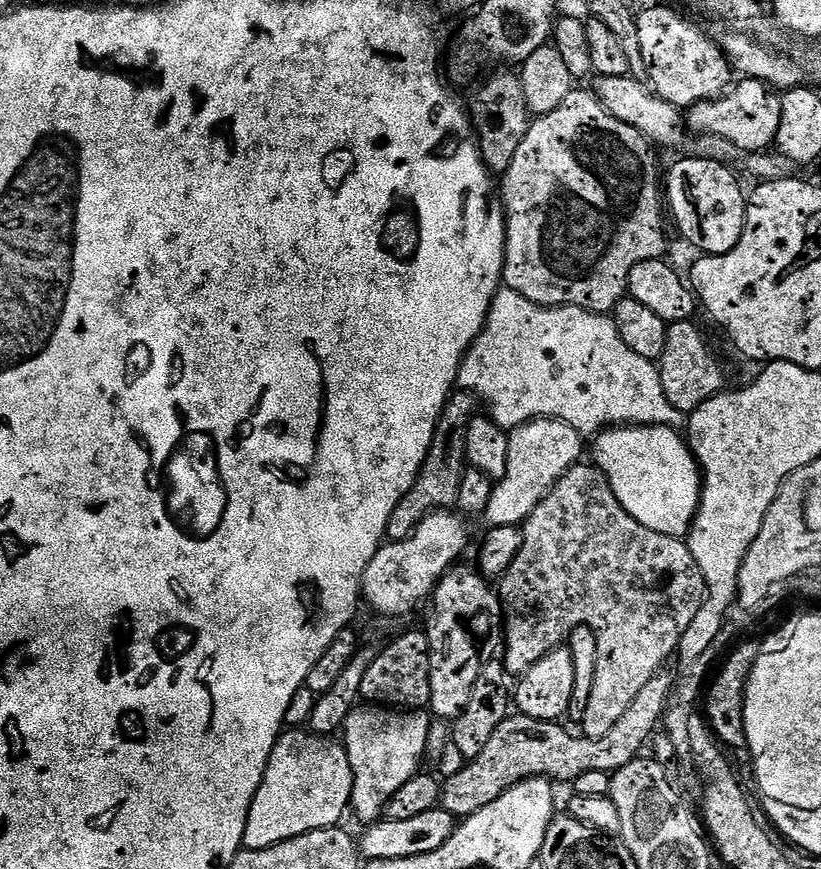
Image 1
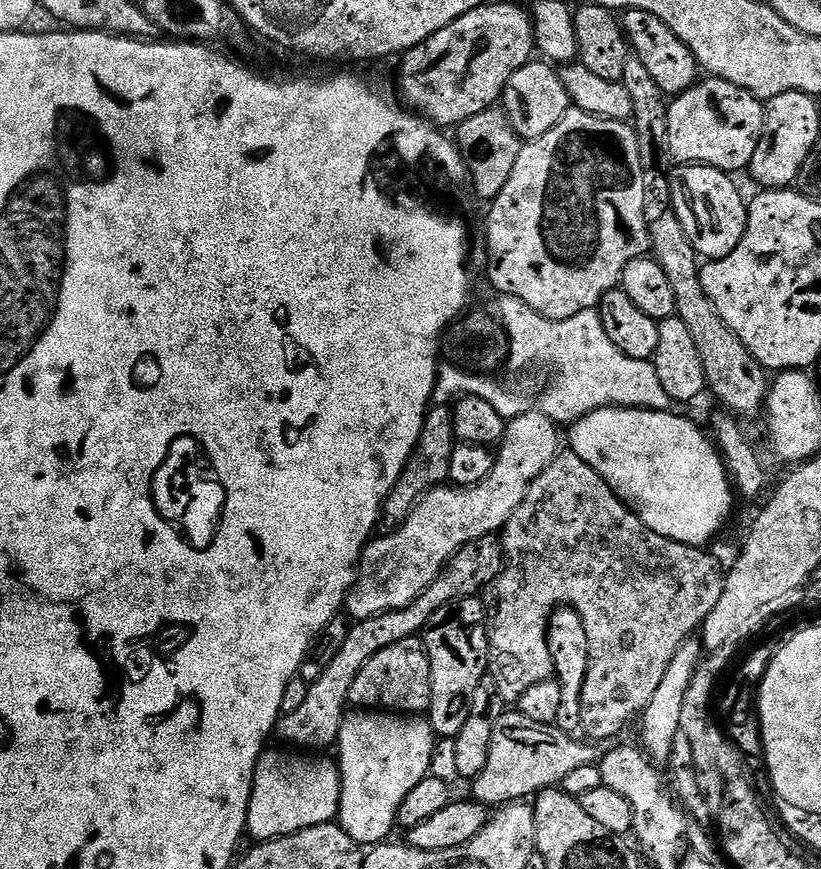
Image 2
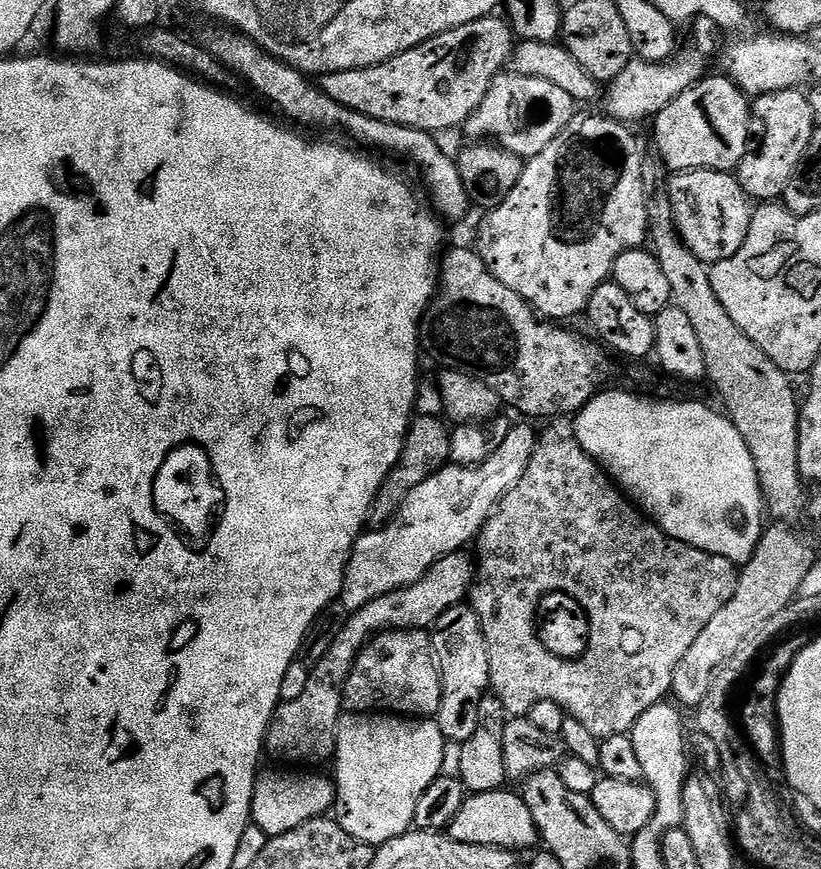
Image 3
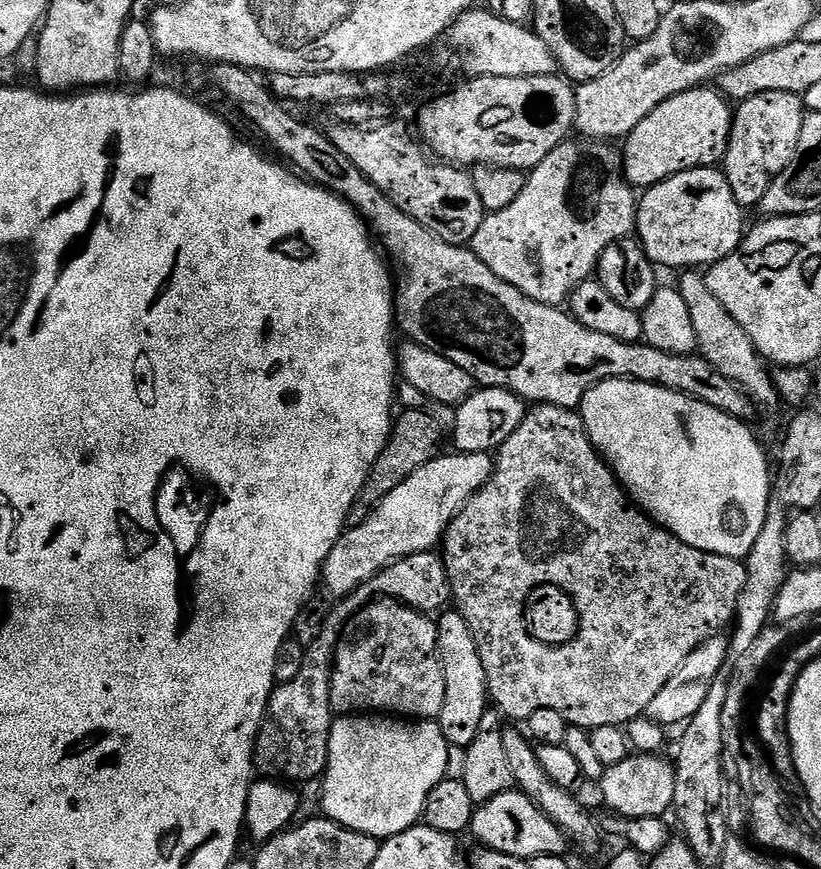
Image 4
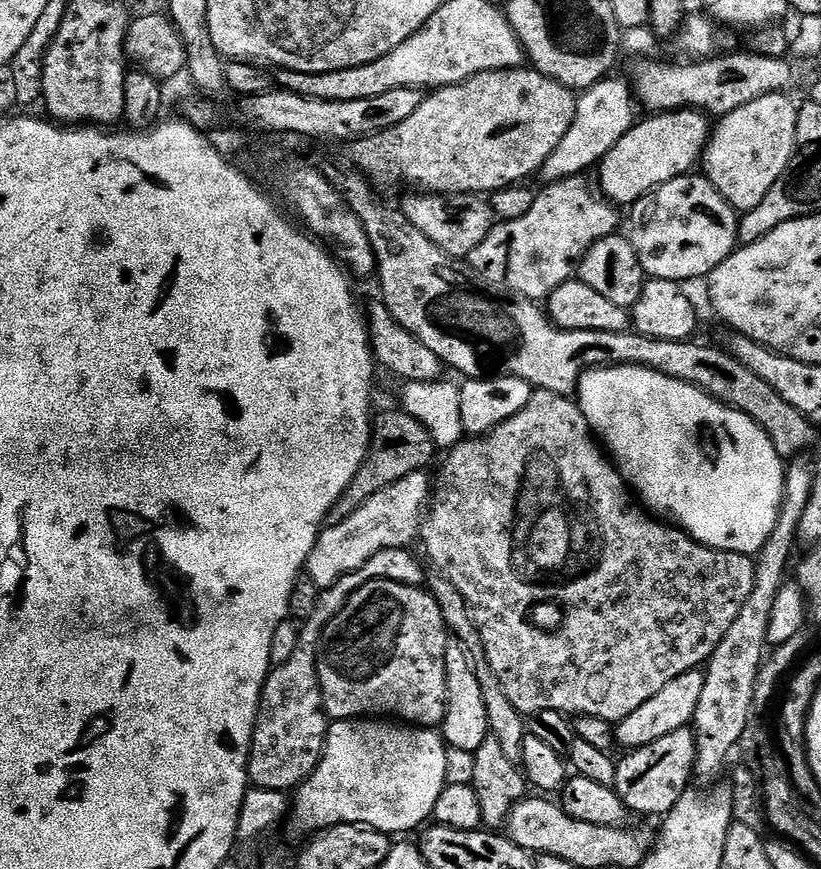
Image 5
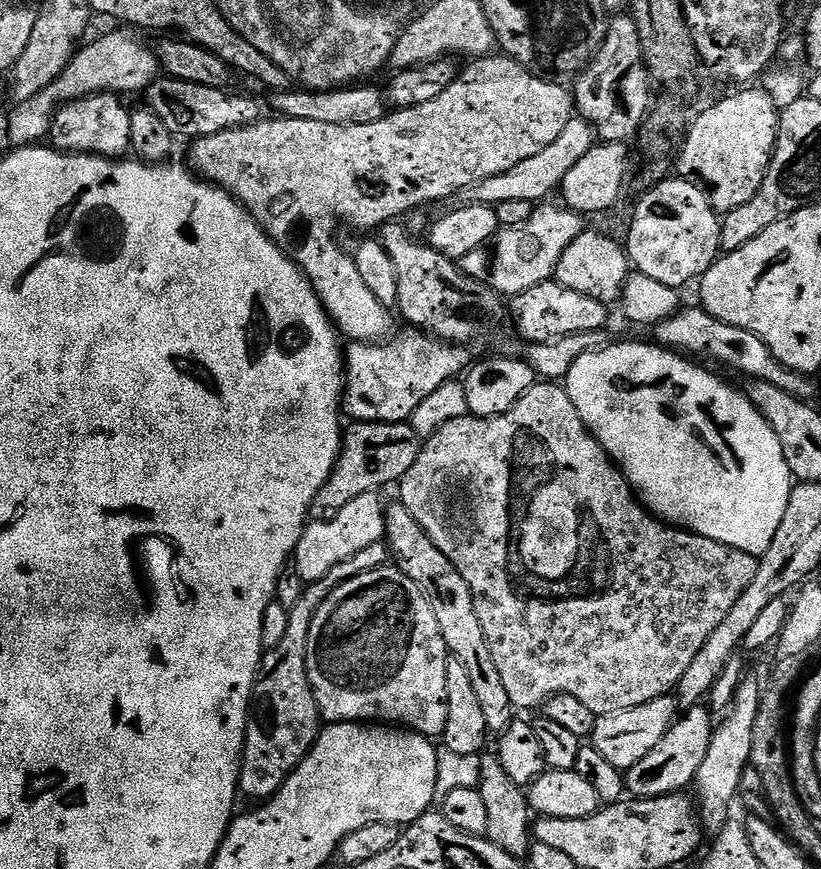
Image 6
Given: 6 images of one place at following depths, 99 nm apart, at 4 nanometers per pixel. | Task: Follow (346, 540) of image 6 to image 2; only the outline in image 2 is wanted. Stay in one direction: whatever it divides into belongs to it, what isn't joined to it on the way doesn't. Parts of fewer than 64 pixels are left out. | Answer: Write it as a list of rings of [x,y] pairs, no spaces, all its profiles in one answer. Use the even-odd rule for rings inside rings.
[[[533,410],[512,416],[498,445],[496,465],[490,470],[490,478],[483,480],[477,488],[431,488],[400,529],[369,540],[360,555],[356,582],[348,594],[347,615],[358,621],[410,606],[410,602],[414,602],[414,598],[422,595],[430,582],[438,578],[448,559],[462,550],[462,546],[503,529],[514,510],[522,506],[534,478],[554,462],[561,448],[561,429],[546,414]]]

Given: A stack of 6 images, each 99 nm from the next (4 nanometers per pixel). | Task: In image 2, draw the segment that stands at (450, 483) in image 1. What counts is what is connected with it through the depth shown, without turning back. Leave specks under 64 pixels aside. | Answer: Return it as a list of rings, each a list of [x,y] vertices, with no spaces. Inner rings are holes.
[[[448,406],[429,407],[428,414],[424,418],[424,429],[420,435],[420,440],[416,443],[416,449],[402,470],[394,490],[390,490],[380,513],[379,527],[385,533],[396,532],[400,529],[406,522],[406,518],[410,518],[410,514],[416,509],[419,500],[431,488],[441,487],[448,480],[450,454],[455,450],[457,443],[453,409]]]

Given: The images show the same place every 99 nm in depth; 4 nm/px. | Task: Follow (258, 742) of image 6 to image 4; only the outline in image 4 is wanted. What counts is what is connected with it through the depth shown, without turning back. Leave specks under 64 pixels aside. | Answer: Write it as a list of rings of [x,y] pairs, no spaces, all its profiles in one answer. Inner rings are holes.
[[[433,550],[395,560],[393,564],[381,570],[373,580],[367,580],[351,596],[337,603],[336,608],[326,618],[317,640],[306,648],[298,678],[285,684],[277,684],[268,699],[268,711],[265,712],[264,722],[256,735],[254,749],[254,768],[261,777],[277,782],[291,782],[293,785],[300,784],[303,780],[319,781],[323,777],[328,765],[330,730],[334,719],[330,702],[330,682],[336,643],[340,641],[344,625],[365,604],[377,598],[399,600],[400,603],[425,614],[436,614],[447,609],[452,600],[452,587],[443,555]]]

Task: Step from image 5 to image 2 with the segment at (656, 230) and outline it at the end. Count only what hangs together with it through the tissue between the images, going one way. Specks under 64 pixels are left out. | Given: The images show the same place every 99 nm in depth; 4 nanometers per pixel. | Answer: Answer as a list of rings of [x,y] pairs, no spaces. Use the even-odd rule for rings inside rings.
[[[681,164],[670,173],[672,182],[672,205],[686,230],[686,238],[705,261],[720,260],[730,254],[742,242],[742,234],[748,225],[746,196],[736,189],[731,175],[704,164]]]

